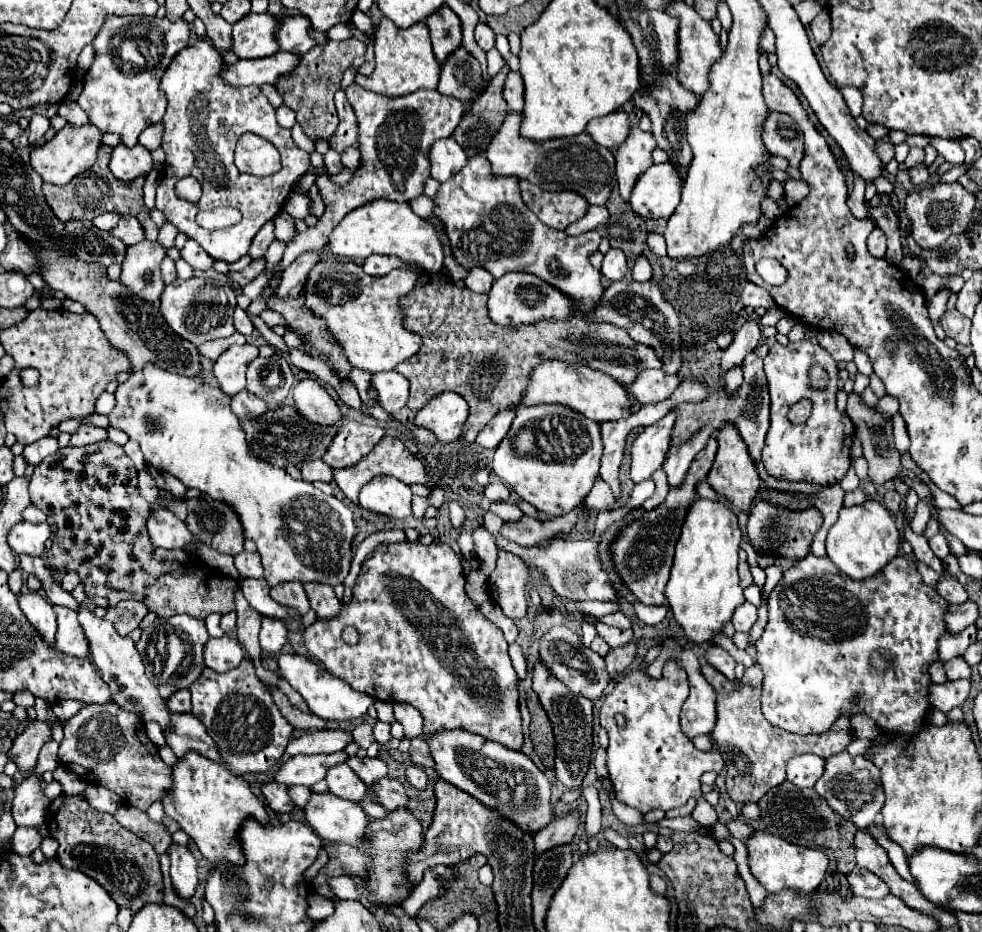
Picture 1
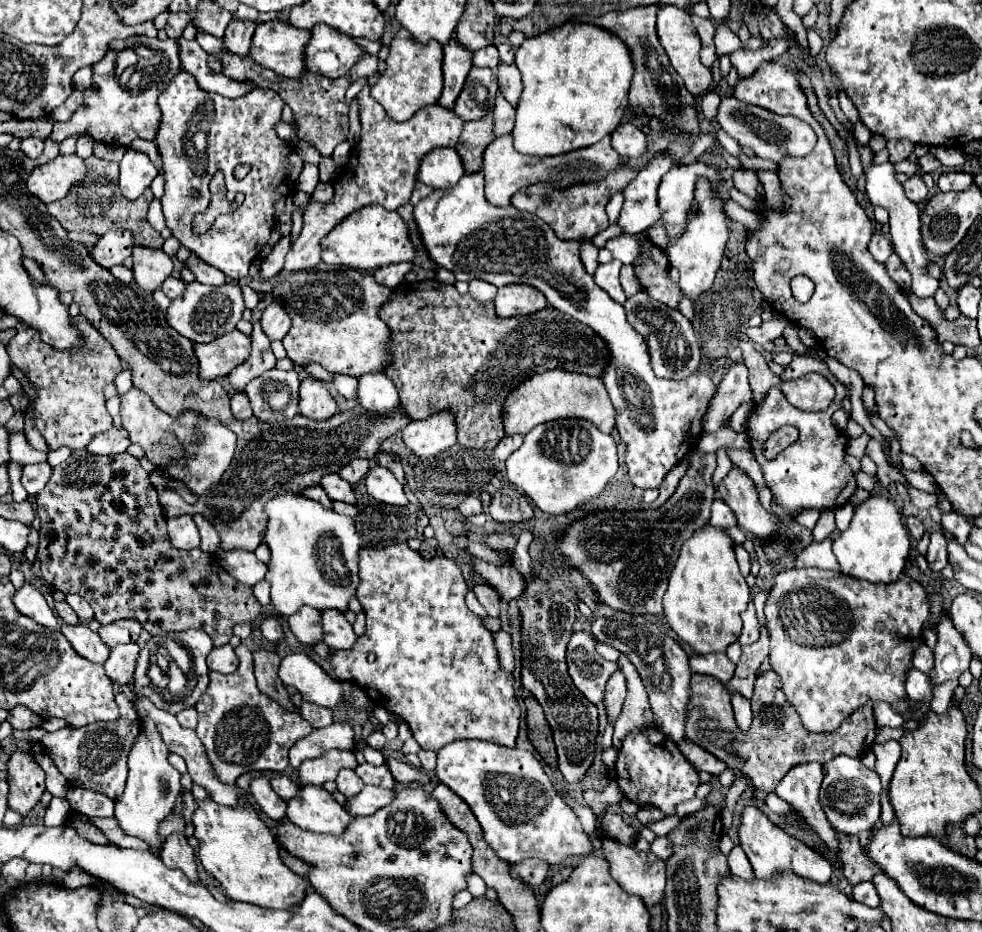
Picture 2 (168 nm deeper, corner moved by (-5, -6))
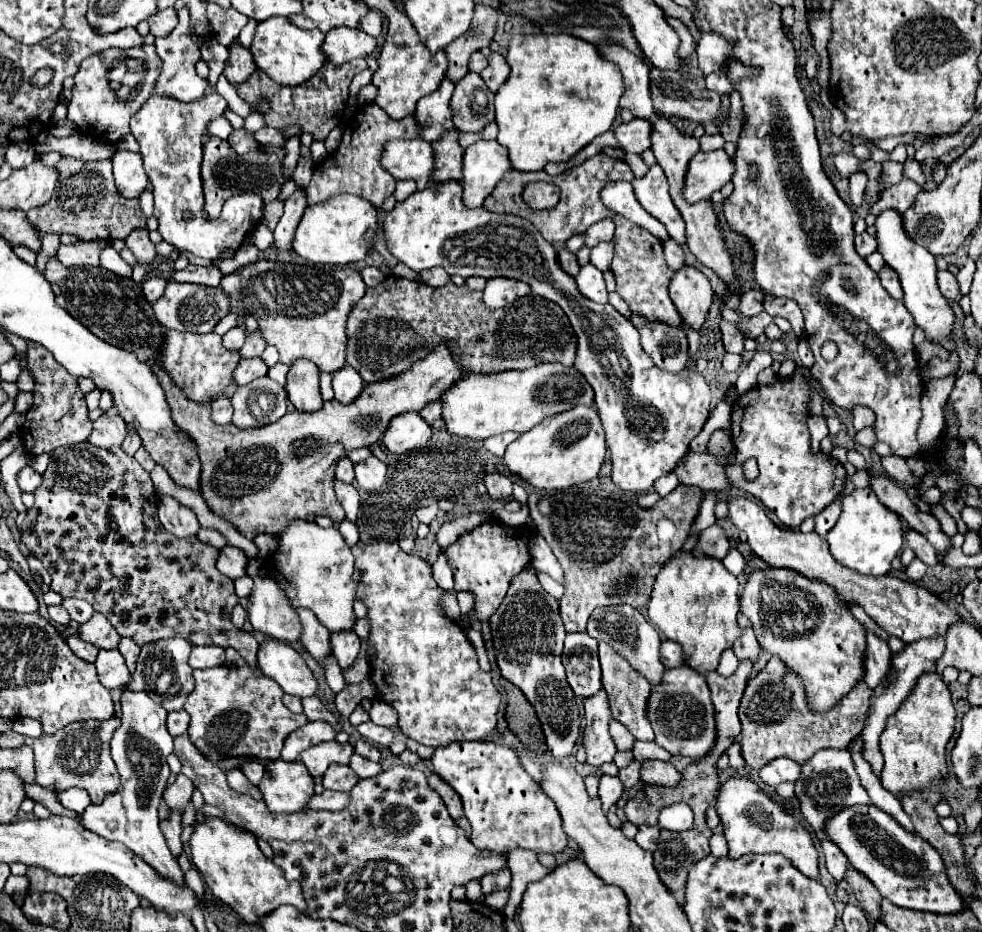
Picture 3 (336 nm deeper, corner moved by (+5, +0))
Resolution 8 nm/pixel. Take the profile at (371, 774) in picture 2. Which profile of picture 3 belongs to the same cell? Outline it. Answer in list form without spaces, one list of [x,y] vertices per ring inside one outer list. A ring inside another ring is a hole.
[[[353,754],[353,756],[351,756],[349,768],[351,768],[359,778],[373,778],[373,776],[377,776],[377,774],[381,772],[381,764],[369,762],[369,760],[361,758],[359,754]]]

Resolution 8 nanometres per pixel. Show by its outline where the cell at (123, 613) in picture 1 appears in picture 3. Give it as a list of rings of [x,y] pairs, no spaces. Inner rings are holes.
[[[95,612],[89,622],[81,624],[79,630],[77,630],[77,634],[79,634],[85,642],[91,642],[91,644],[95,644],[97,648],[107,648],[107,650],[109,650],[109,648],[117,648],[117,644],[119,644],[119,640],[121,640],[121,636],[117,634],[117,630],[115,630],[115,628],[109,624],[109,620],[107,620],[103,614],[99,614],[99,612]]]

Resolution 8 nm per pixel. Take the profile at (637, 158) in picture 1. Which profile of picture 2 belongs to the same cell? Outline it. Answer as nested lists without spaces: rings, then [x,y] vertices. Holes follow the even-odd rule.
[[[659,156],[649,160],[637,174],[637,178],[623,190],[625,204],[621,216],[617,220],[621,234],[639,234],[645,232],[651,224],[659,222],[659,204],[657,204],[657,188],[663,174],[671,168],[671,160],[667,156]]]

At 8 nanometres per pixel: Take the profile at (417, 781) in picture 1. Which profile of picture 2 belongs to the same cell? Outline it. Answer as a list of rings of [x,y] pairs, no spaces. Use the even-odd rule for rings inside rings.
[[[387,758],[385,760],[389,772],[393,774],[393,778],[401,784],[427,784],[427,776],[423,776],[421,770],[405,764],[405,762],[397,762],[395,758]]]

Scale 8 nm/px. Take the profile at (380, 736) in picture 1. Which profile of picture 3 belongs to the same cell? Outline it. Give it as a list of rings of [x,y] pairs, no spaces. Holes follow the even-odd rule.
[[[375,698],[369,716],[371,716],[371,722],[375,722],[377,726],[385,726],[385,728],[397,726],[397,714],[393,714],[393,708],[387,702],[381,702],[379,698]]]

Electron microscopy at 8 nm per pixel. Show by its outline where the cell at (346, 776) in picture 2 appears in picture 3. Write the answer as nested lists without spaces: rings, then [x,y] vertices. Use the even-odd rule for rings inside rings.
[[[331,764],[323,776],[323,786],[329,790],[349,792],[357,784],[357,780],[357,774],[353,774],[347,764]]]

